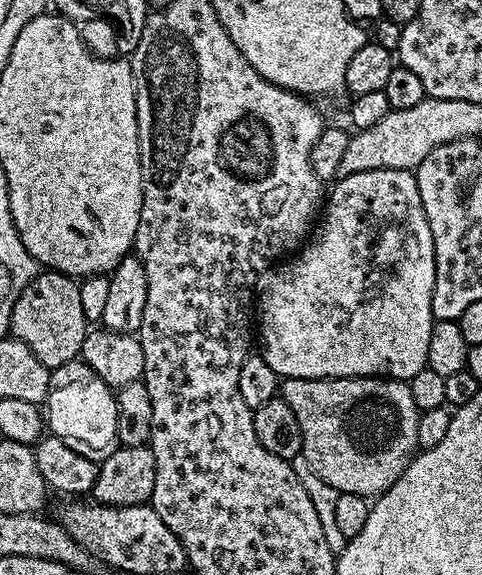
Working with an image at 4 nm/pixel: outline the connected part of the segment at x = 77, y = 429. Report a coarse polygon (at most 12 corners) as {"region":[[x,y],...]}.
{"region":[[79,357],[51,368],[47,430],[97,461],[121,446],[113,388]]}

